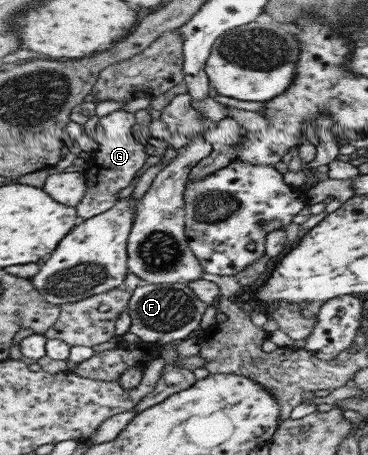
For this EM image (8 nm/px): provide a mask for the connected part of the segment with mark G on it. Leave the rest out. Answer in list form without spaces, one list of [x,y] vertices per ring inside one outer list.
[[[117,109],[99,117],[91,136],[97,142],[97,150],[91,152],[91,159],[86,163],[83,175],[85,190],[79,202],[74,205],[76,216],[83,220],[91,218],[105,210],[109,210],[117,200],[117,192],[125,188],[135,173],[145,164],[148,157],[144,152],[143,139],[131,135],[131,126],[134,124],[133,113]]]

